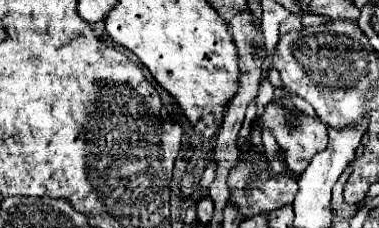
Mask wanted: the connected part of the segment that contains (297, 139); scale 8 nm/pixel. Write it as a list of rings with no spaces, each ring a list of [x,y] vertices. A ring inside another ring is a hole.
[[[271,101],[265,107],[265,113],[255,123],[251,123],[251,131],[259,131],[259,133],[271,131],[273,137],[277,139],[277,143],[285,151],[285,161],[291,165],[291,171],[295,171],[295,173],[301,173],[309,165],[313,155],[319,153],[321,149],[325,149],[325,145],[329,141],[327,125],[323,121],[319,121],[319,117],[305,115],[303,111],[291,113],[281,101]]]

